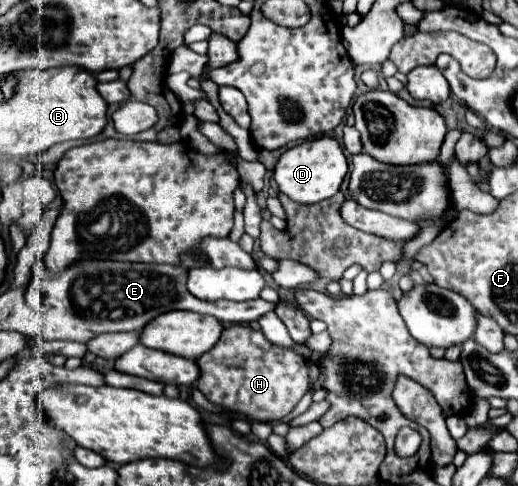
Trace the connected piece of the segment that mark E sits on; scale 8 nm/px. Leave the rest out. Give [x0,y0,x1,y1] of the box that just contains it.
[26,258,278,342]

